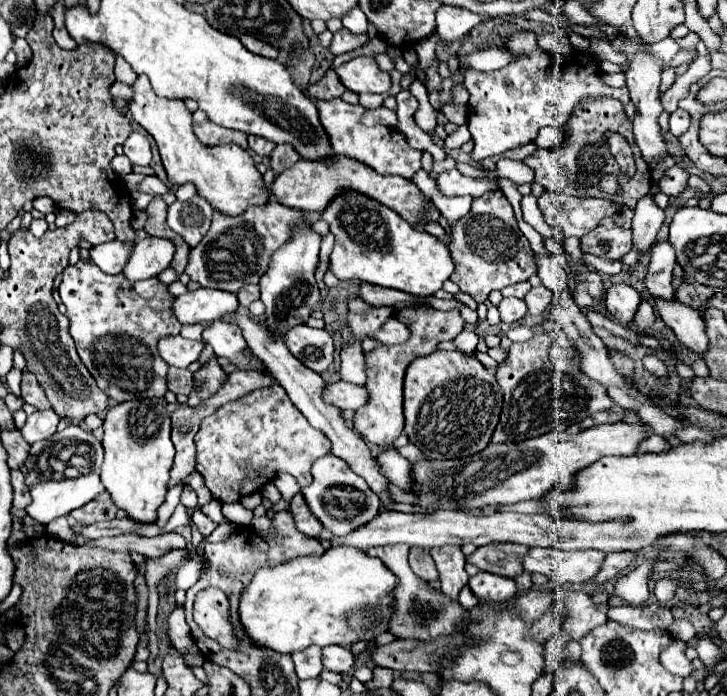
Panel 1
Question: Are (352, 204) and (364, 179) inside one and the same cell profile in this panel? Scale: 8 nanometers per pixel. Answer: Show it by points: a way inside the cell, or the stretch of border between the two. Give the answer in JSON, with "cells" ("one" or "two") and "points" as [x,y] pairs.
{"cells":"two","points":[[326,211],[333,199],[339,198],[339,195],[349,191],[354,191],[356,194],[374,199],[376,202],[381,203],[382,206]]}

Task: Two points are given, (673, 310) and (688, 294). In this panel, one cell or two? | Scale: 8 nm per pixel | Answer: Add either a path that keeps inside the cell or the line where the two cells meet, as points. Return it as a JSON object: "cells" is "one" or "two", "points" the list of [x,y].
{"cells":"two","points":[[674,298],[677,299],[677,301],[683,303],[683,305],[688,305],[689,307],[696,309],[701,314],[701,317],[704,318]]}

